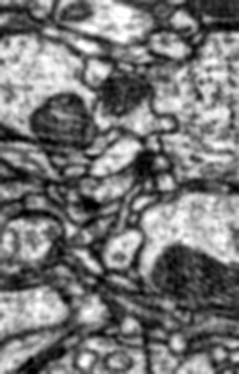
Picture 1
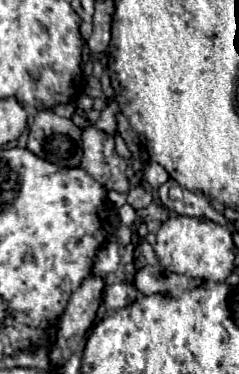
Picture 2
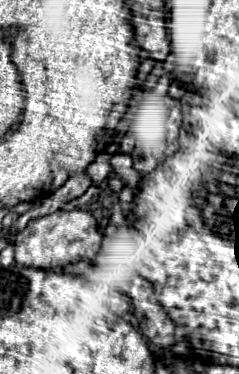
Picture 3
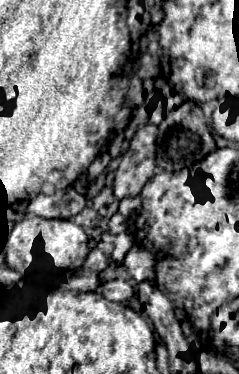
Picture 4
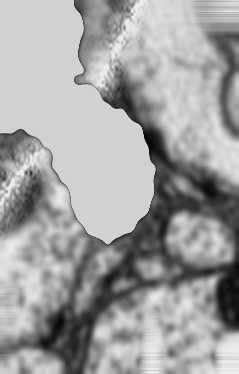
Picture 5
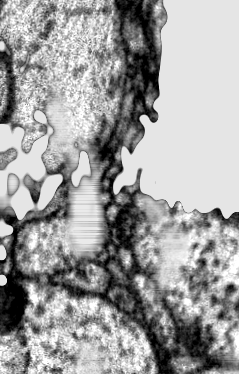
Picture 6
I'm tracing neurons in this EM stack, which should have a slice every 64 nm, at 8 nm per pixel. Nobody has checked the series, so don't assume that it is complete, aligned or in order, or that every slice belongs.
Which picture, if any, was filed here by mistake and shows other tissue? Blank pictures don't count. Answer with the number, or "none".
1

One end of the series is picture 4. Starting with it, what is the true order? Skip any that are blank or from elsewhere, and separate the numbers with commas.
4, 2, 6, 3, 5

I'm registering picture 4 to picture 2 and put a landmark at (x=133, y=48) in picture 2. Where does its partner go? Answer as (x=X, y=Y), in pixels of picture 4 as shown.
(x=102, y=42)

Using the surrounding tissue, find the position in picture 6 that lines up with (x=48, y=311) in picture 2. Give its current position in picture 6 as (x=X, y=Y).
(x=187, y=313)

